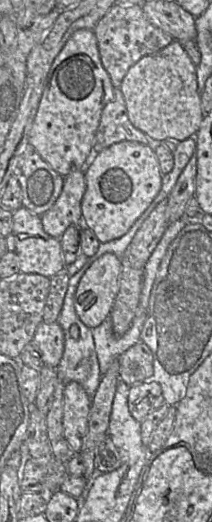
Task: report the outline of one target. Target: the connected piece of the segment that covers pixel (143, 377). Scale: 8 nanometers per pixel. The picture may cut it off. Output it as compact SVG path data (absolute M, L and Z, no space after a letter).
M141 340L119 355L118 361L119 379L128 386L152 380L153 355L150 348Z

